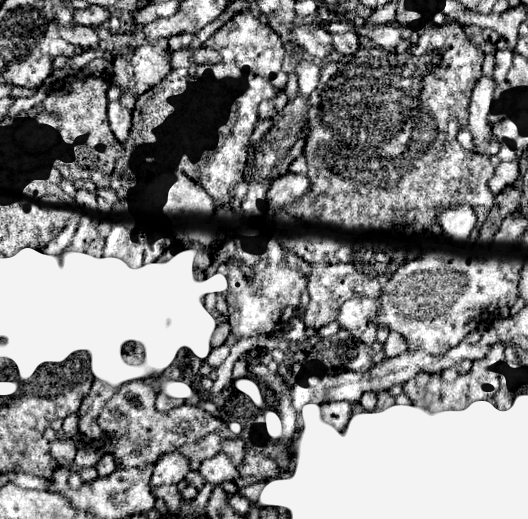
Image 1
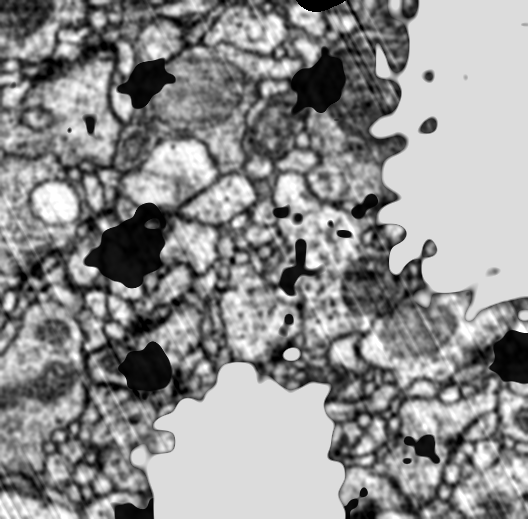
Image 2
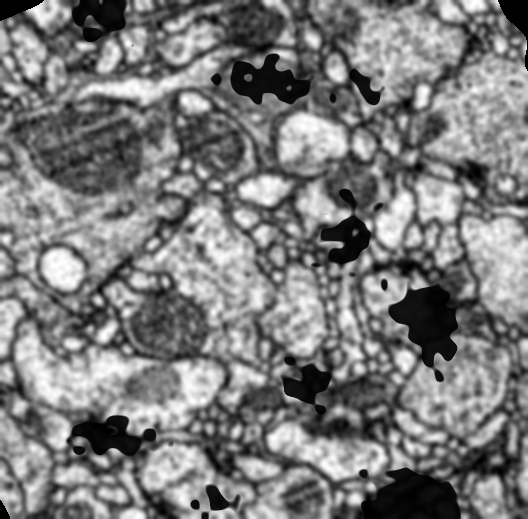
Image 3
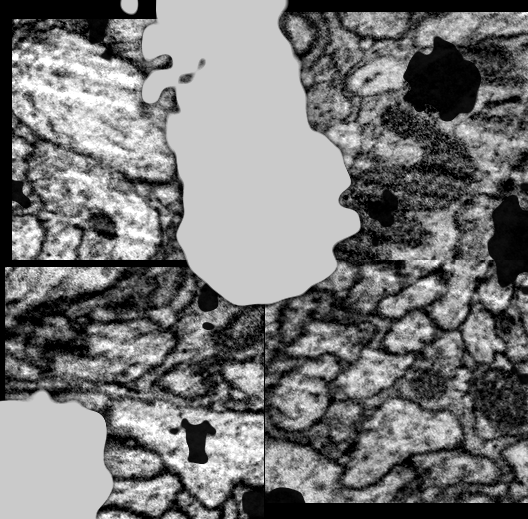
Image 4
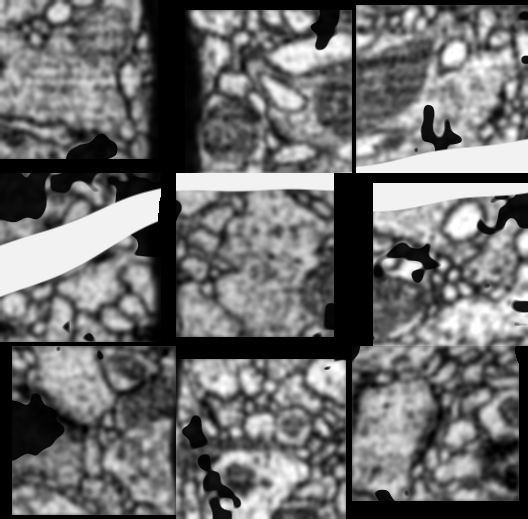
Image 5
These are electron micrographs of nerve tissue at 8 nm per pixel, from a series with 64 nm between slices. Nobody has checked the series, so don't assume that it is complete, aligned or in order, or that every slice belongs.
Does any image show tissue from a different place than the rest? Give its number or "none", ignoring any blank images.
4

